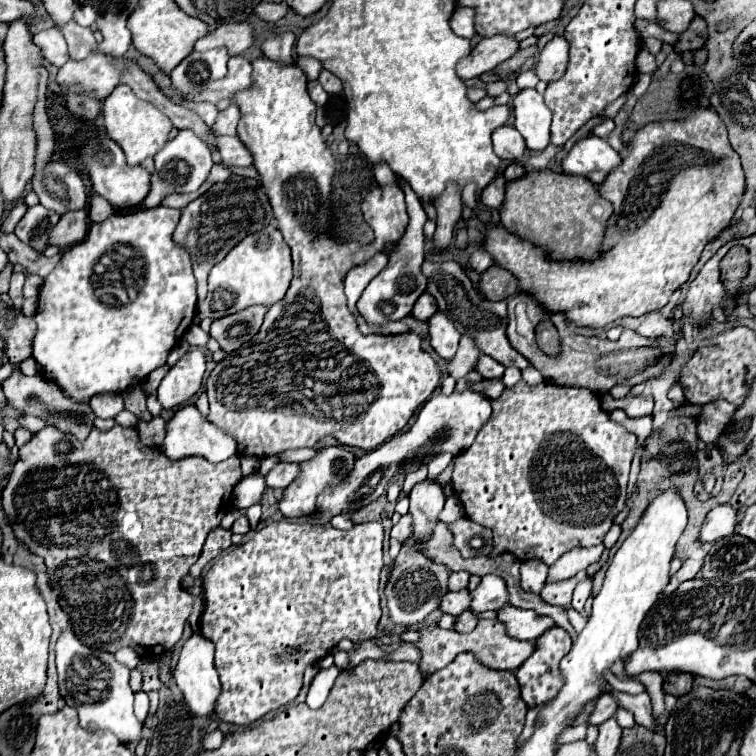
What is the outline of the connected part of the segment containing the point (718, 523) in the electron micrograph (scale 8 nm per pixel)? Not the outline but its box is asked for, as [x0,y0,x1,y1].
[699,504,737,542]

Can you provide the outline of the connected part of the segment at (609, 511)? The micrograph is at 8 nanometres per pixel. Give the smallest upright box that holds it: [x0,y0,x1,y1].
[453,380,637,566]

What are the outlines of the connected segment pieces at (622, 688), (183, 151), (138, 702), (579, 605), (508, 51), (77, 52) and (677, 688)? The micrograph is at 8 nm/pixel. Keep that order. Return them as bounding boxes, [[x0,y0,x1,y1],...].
[[605,674,646,694],[141,128,213,208],[135,692,149,724],[573,576,591,612],[457,36,519,80],[61,20,97,60],[663,672,693,696]]

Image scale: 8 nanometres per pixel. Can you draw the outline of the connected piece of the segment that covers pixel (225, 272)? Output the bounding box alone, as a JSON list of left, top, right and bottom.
[197,226,291,320]

